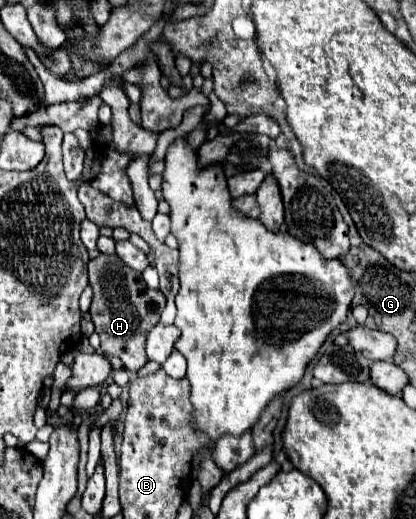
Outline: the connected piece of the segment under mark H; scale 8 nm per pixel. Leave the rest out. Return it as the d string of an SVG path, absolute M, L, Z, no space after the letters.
M99 254L97 258L89 260L87 266L89 286L93 290L91 320L101 338L101 348L107 356L121 358L125 370L137 372L143 364L147 364L145 338L147 332L159 322L159 312L165 308L165 296L149 290L143 276L137 274L137 270L129 270L129 266L125 266L117 254Z

